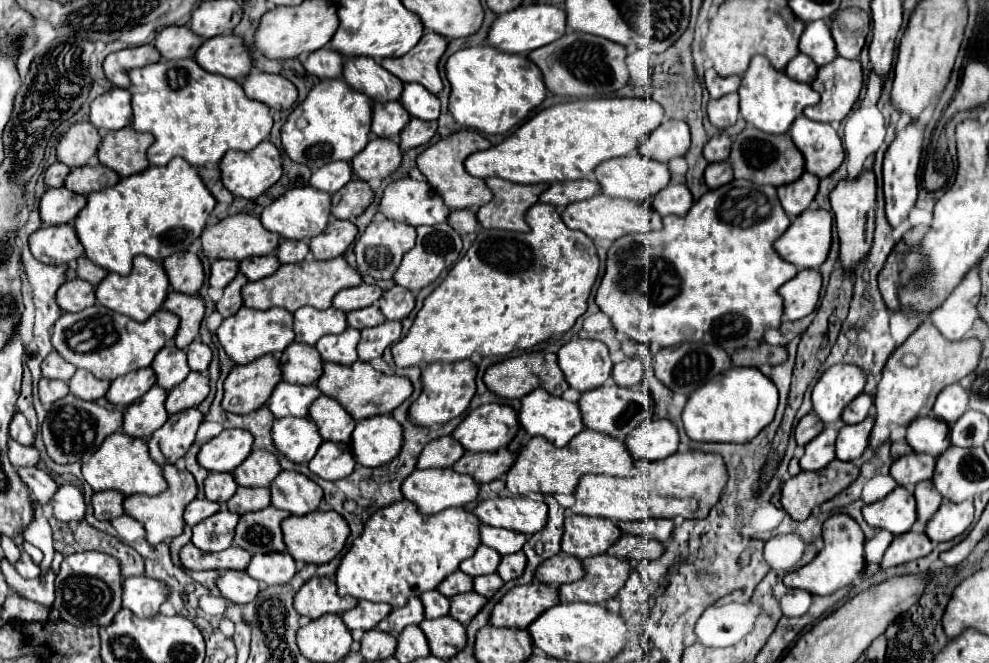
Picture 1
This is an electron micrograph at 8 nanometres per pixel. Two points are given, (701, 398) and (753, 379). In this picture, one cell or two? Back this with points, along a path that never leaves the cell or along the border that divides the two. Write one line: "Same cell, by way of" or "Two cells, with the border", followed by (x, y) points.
Same cell, by way of (730, 390)

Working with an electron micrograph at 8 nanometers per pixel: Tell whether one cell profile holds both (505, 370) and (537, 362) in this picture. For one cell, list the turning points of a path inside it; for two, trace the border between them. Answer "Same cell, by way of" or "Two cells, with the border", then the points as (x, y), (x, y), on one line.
Same cell, by way of (521, 361)

